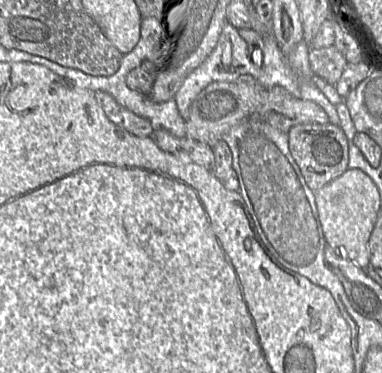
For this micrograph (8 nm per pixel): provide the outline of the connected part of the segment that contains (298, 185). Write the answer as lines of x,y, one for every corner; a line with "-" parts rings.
251,115
222,137
232,153
233,169
239,180
242,195
252,218
256,239
268,256
282,266
308,278
332,294
346,320
351,341
357,341
357,329
350,313
355,313
344,287
324,258
326,241
322,232
312,191
289,150
288,133
282,132
258,115

